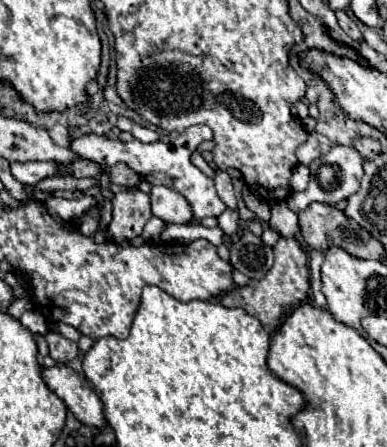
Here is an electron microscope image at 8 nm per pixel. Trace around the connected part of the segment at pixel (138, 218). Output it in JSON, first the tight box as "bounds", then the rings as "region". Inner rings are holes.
{"bounds":[108,187,152,243],"region":[[[138,187],[124,189],[112,197],[112,221],[108,225],[108,239],[122,243],[126,239],[138,237],[152,217],[150,195]]]}

